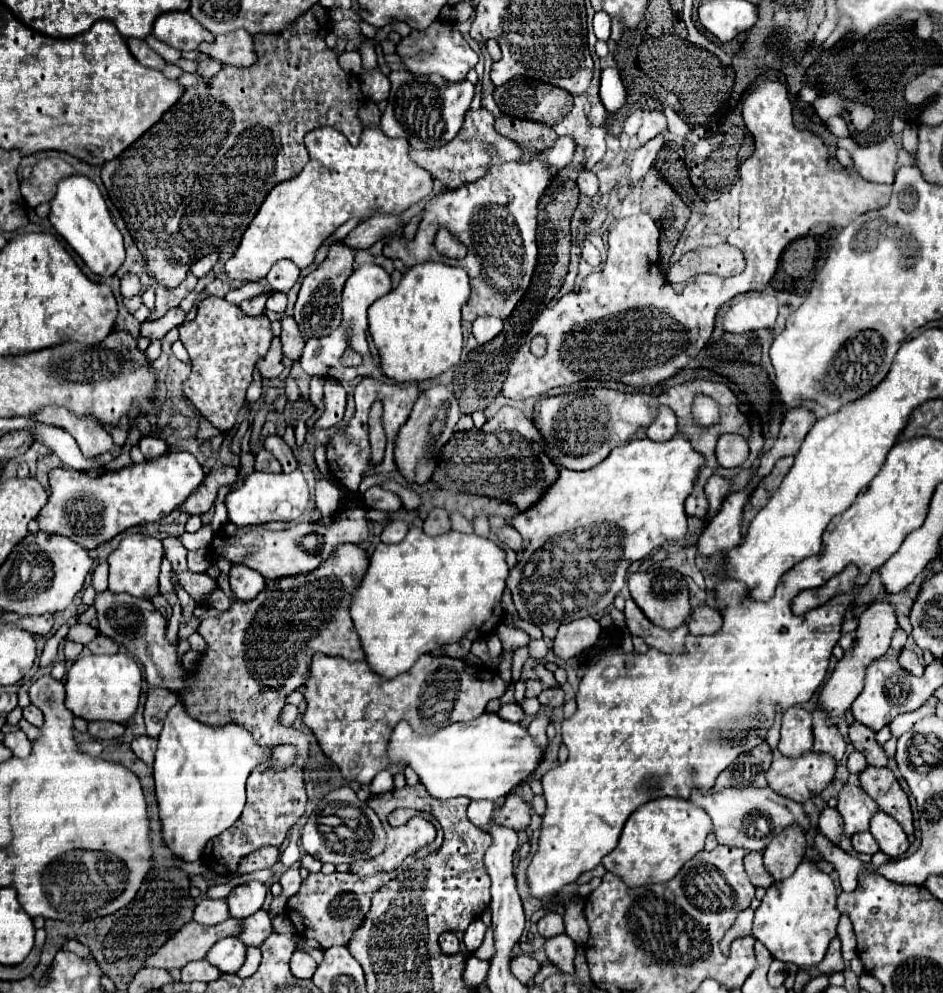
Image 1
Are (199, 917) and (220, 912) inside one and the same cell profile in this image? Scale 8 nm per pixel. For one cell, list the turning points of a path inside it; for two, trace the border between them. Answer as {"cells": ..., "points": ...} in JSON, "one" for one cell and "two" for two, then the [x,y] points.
{"cells":"one","points":[[209,919]]}

